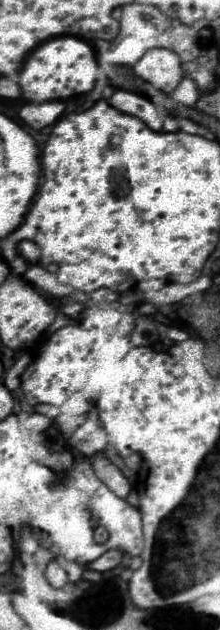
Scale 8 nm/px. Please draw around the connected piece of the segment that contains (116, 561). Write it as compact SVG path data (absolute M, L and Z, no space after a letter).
M100 557L100 559L96 559L94 563L90 563L88 569L94 569L94 571L104 573L104 571L110 571L110 569L118 567L120 563L122 563L122 557Z

